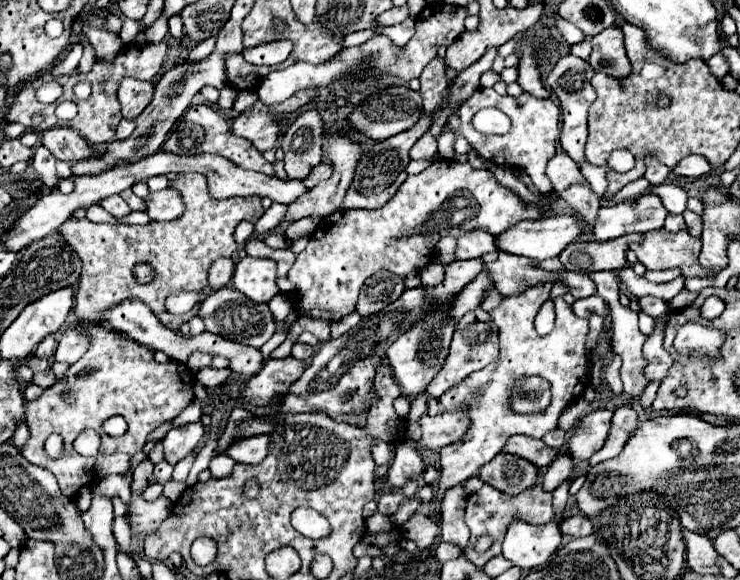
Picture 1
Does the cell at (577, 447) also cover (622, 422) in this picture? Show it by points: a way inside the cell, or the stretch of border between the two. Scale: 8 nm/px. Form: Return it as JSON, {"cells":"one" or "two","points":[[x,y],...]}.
{"cells":"two","points":[[589,460],[597,451],[603,448],[609,436],[614,412]]}

